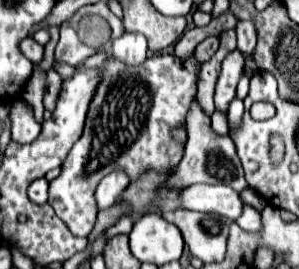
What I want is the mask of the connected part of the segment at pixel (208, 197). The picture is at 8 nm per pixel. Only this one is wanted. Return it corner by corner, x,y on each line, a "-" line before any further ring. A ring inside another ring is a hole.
195,184
181,192
181,202
183,202
183,208
187,210
221,214
231,220
237,220
243,210
243,202
231,186

